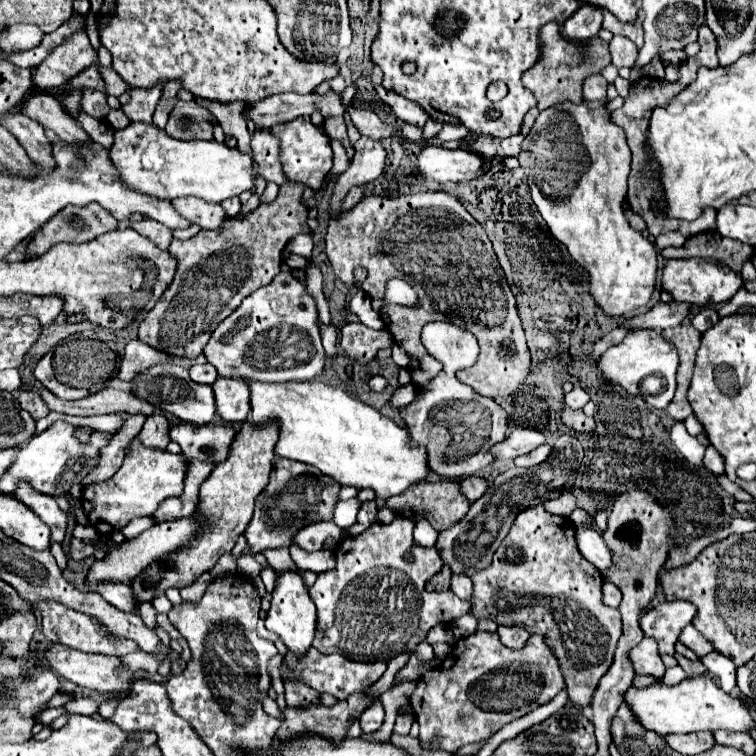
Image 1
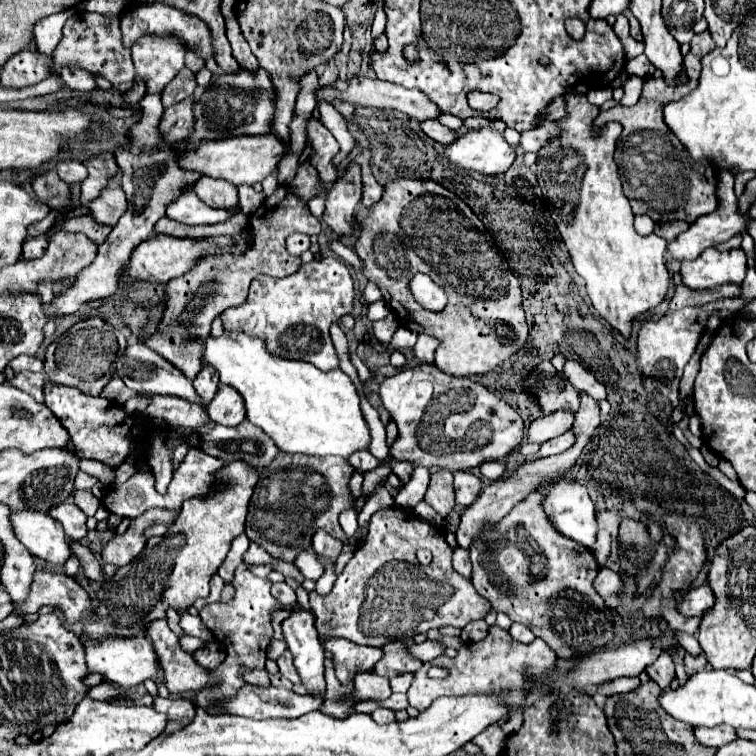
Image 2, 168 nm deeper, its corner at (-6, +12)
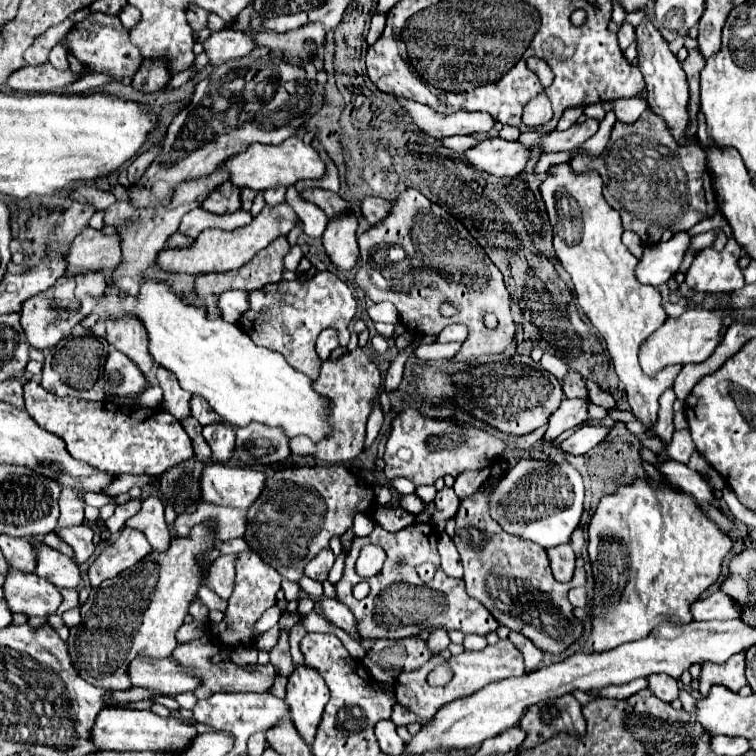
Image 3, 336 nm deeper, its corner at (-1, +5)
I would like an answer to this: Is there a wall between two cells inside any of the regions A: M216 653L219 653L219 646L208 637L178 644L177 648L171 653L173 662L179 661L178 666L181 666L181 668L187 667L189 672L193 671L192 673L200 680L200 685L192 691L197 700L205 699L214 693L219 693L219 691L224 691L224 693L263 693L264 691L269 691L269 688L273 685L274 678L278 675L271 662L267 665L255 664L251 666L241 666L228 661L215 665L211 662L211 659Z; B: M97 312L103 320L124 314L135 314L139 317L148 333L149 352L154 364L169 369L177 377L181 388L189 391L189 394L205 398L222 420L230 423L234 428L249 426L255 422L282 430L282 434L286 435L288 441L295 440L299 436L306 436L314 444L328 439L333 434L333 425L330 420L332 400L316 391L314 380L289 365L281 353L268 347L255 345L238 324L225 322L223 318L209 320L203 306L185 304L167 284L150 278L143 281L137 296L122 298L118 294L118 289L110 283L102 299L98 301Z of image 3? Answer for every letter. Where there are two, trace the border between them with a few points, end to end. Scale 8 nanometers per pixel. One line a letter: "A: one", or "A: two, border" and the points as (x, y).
A: one
B: one

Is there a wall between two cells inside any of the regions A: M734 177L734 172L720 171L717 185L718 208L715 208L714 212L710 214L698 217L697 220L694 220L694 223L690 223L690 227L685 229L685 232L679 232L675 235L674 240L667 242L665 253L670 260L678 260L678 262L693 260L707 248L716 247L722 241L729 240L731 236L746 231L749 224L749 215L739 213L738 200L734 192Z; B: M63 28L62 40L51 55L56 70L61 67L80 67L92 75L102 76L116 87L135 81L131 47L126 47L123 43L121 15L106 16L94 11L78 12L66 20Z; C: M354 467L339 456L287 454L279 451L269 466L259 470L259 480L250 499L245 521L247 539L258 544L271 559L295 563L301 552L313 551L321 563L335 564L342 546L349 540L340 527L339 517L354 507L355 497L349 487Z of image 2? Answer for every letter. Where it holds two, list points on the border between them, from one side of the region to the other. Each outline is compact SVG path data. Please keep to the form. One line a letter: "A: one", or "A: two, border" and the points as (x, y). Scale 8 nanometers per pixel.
A: one
B: one
C: two, border (343, 543), (338, 537), (318, 530), (311, 537), (310, 549)

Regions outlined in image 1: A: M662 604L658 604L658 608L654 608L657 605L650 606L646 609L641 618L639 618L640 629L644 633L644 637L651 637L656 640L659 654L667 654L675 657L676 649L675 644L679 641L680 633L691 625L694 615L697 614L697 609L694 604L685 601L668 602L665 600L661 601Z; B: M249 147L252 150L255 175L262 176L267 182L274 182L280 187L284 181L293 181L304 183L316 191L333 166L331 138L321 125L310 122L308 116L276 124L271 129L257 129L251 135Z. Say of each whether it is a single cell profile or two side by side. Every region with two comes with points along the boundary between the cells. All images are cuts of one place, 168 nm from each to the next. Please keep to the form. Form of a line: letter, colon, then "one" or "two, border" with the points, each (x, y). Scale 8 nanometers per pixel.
A: one
B: two, border (271, 129), (270, 132), (279, 143), (278, 159), (287, 180)

